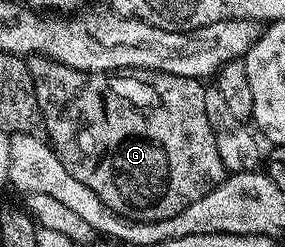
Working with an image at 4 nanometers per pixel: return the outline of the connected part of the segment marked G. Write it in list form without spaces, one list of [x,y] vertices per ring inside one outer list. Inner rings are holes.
[[[35,53],[29,59],[42,130],[47,130],[46,138],[61,165],[85,189],[93,189],[110,211],[136,221],[168,219],[193,205],[193,201],[201,201],[223,182],[225,168],[205,113],[205,87],[200,80],[158,69],[107,69],[86,75],[66,67],[63,61],[47,58],[51,57]]]

